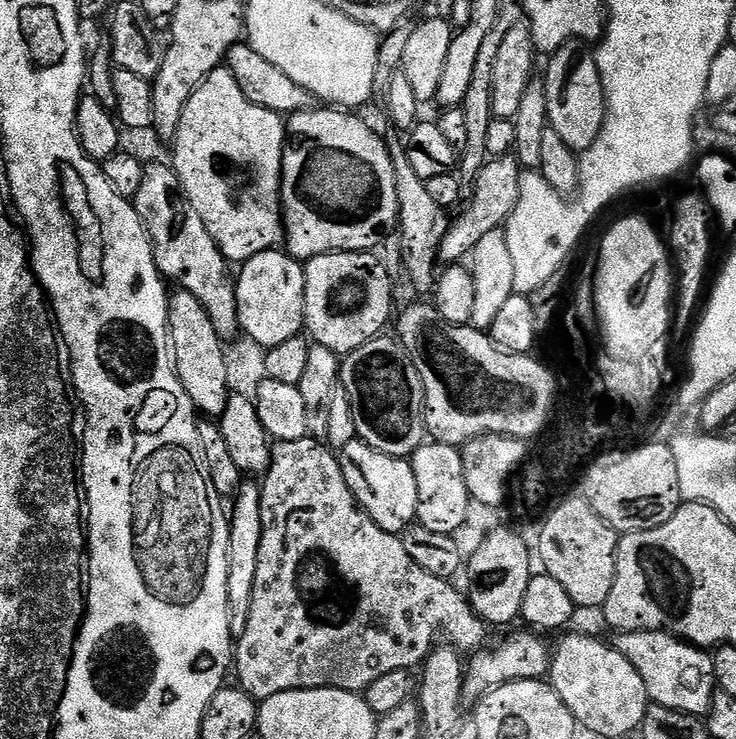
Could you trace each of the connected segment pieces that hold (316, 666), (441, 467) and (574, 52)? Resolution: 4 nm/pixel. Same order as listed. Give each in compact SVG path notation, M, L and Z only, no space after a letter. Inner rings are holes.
M309 435L302 437L301 440L295 440L294 442L276 442L272 446L272 461L268 467L268 471L263 473L262 487L260 489L260 497L262 498L262 546L258 546L258 574L254 578L254 598L250 602L250 618L246 622L246 630L242 630L242 634L235 641L234 644L234 676L238 679L238 686L246 694L250 694L257 702L263 702L274 698L274 694L282 694L283 692L293 692L294 690L302 690L303 688L337 688L338 690L346 690L347 692L354 692L357 694L363 694L368 691L368 687L374 682L378 682L378 678L382 678L382 674L390 674L394 670L399 668L407 668L409 670L423 665L424 660L431 654L432 649L437 647L438 640L436 635L441 632L445 636L447 643L451 647L455 648L457 652L461 654L475 654L485 647L489 643L488 632L490 632L489 625L485 624L480 619L480 615L477 612L472 611L472 606L468 602L467 595L462 594L455 588L455 583L452 580L443 580L438 578L434 574L430 574L426 570L422 570L422 566L418 566L418 562L414 562L414 558L410 558L410 554L406 554L406 546L403 539L395 532L387 532L382 530L382 526L378 526L369 516L364 513L364 509L357 504L354 494L350 490L350 486L346 486L346 478L342 474L342 466L338 459L337 453L333 449L329 448L327 443L321 442L319 439L313 438Z
M425 442L411 454L414 478L418 482L418 510L416 519L419 527L434 534L453 536L458 526L466 519L473 498L466 490L466 470L463 451L455 444Z
M571 40L557 52L547 57L548 73L542 76L546 90L548 127L573 148L578 154L584 153L598 138L604 125L604 87L595 55L587 43Z

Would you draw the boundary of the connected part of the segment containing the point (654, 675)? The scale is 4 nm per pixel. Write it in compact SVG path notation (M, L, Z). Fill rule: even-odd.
M617 632L614 646L618 654L622 654L634 670L638 670L642 682L646 682L651 703L691 716L707 717L712 696L718 689L712 657L705 649L689 644L678 636L671 636L669 632Z

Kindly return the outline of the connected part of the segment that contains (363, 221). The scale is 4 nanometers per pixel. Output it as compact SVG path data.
M317 106L306 112L296 112L294 115L287 117L286 120L286 132L287 140L284 146L284 157L282 158L282 178L280 179L280 202L282 205L282 211L284 213L284 234L286 237L286 251L288 255L293 256L295 260L301 262L307 262L315 258L315 256L321 256L327 252L372 252L375 250L384 239L386 239L392 233L397 231L400 222L400 211L398 210L398 190L394 186L394 162L390 162L390 154L388 153L388 145L372 128L367 128L362 121L359 120L359 115L349 114L344 110L333 110L328 106Z

